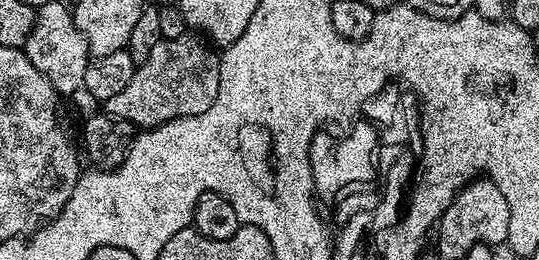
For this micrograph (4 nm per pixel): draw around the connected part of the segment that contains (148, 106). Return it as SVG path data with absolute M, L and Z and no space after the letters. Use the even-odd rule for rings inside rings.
M186 34L179 38L160 40L147 54L147 62L136 65L131 82L124 90L104 101L104 111L110 116L131 122L138 129L158 128L175 118L203 114L219 94L218 53L208 43Z

